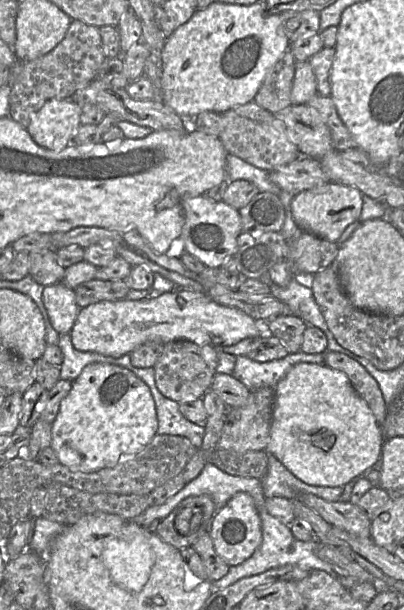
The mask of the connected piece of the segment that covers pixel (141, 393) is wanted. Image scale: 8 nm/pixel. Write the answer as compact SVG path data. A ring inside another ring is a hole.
M91 363L72 382L69 394L62 400L56 419L52 423L50 447L59 463L74 472L95 472L112 468L141 452L157 435L158 419L155 403L148 386L132 371L124 367Z

